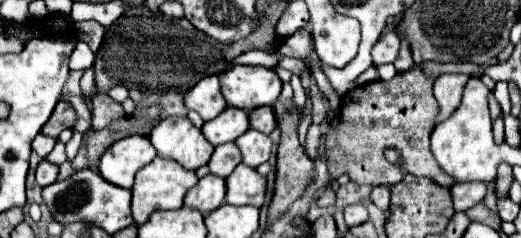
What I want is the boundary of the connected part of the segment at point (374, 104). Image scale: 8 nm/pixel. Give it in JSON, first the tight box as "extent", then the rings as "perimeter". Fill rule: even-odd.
{"extent":[325,66,453,188],"perimeter":[[[413,66],[407,72],[397,74],[393,80],[377,80],[365,86],[357,86],[341,98],[339,126],[325,134],[325,154],[331,180],[347,174],[357,184],[391,186],[401,182],[407,174],[427,176],[441,186],[451,188],[453,178],[447,176],[437,160],[431,156],[429,134],[433,132],[435,118],[439,114],[437,100],[433,96],[435,78],[427,76],[421,66]],[[385,150],[399,150],[401,160],[397,164],[385,158]]]}

